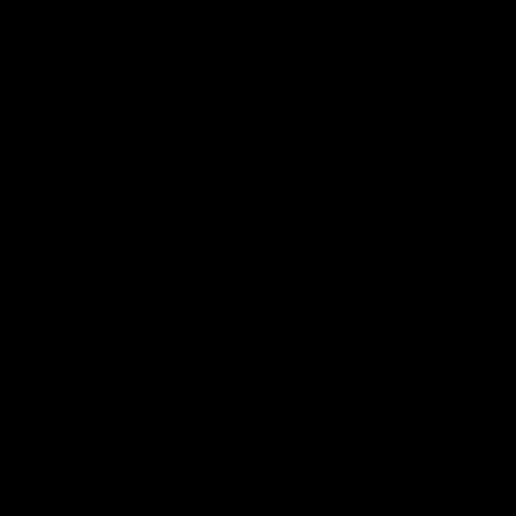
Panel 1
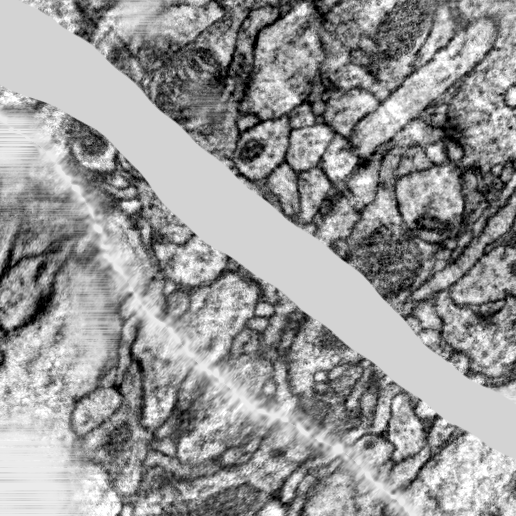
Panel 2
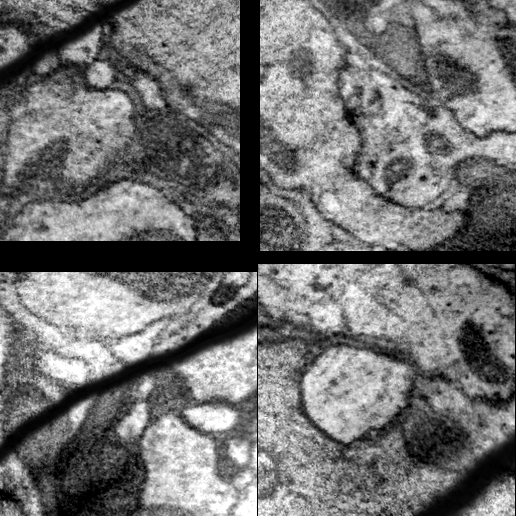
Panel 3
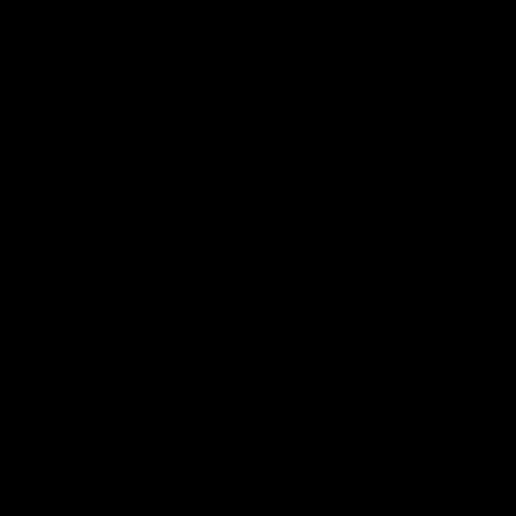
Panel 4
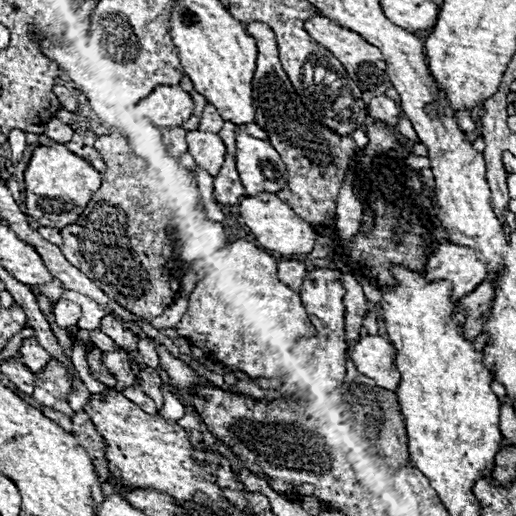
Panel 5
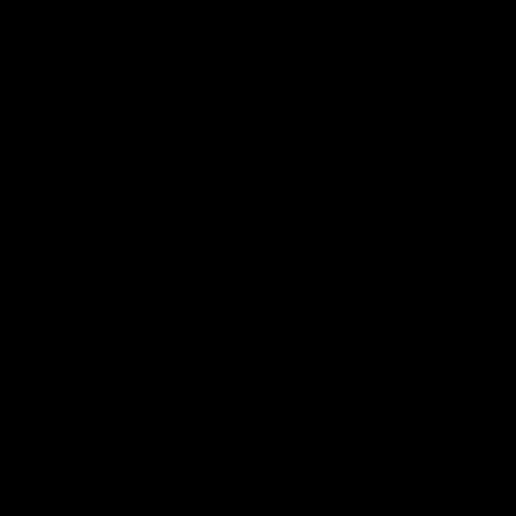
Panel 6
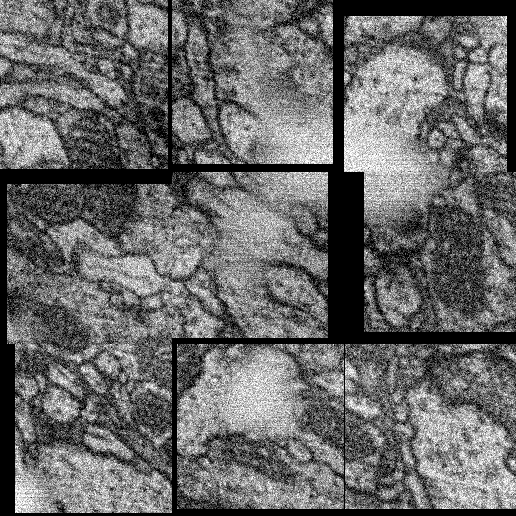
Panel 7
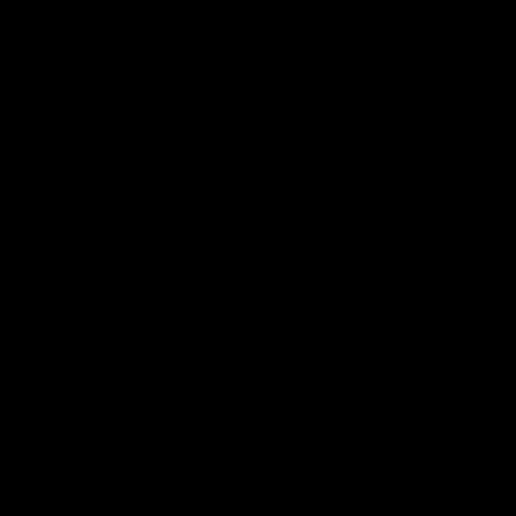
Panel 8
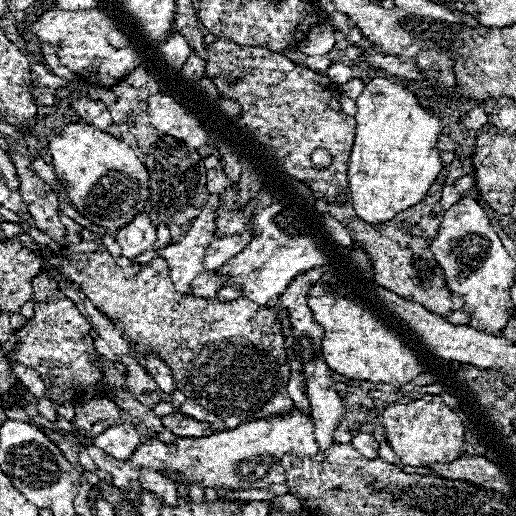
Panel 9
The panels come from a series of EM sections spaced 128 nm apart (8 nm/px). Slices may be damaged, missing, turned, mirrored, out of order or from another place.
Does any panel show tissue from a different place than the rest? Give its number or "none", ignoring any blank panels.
3

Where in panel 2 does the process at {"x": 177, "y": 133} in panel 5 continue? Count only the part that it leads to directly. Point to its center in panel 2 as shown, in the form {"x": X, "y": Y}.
{"x": 339, "y": 162}

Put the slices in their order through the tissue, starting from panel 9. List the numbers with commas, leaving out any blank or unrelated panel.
9, 7, 5, 2

